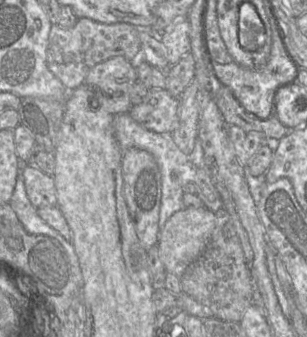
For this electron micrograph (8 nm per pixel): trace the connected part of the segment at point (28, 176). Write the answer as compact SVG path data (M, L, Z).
M29 165L22 166L20 175L26 194L35 208L56 205L57 194L53 176Z

